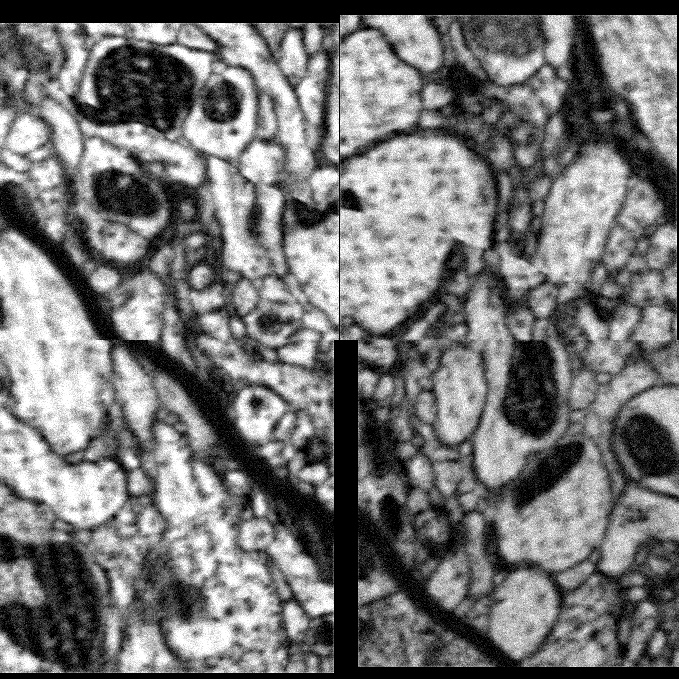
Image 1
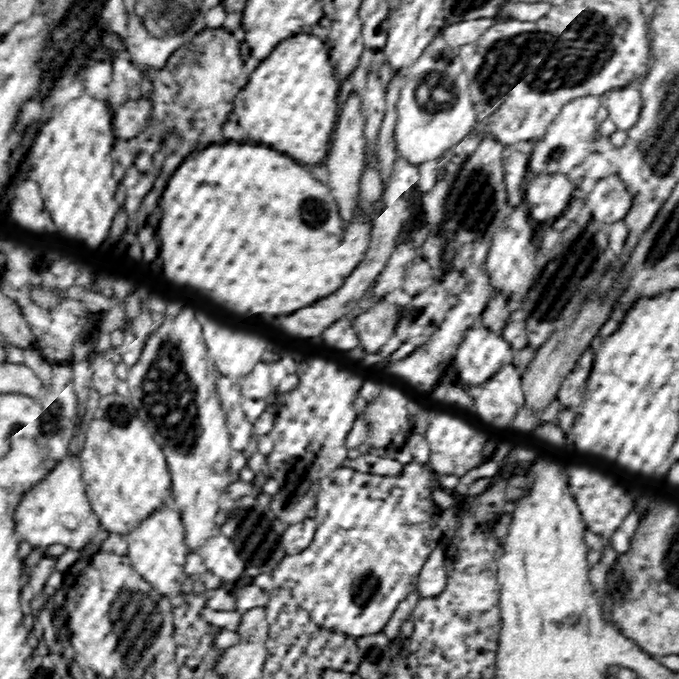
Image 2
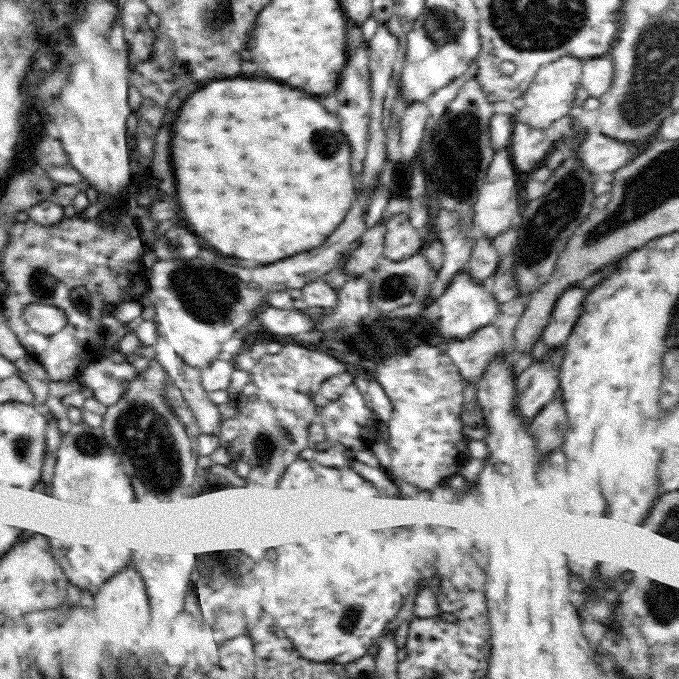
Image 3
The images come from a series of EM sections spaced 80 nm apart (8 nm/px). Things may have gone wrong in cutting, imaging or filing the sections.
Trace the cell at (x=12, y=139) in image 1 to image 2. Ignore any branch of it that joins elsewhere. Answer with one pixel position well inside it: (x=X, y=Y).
(x=624, y=105)

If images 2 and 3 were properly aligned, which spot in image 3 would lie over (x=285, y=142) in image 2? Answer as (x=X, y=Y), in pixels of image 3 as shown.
(x=295, y=76)

